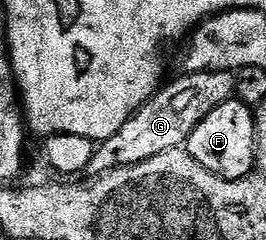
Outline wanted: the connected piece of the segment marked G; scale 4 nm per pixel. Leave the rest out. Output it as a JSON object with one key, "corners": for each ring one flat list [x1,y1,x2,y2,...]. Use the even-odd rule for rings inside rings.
{"corners":[[192,71,183,76,183,79,178,79,175,83,167,82,140,110,128,117,128,121,124,121,124,125,120,125,120,129,116,129,112,137,101,140,95,146,92,161,88,161,85,170,91,180,99,179,101,175,107,175,121,167,148,161,148,157,156,157,156,153,168,153,168,149,177,147,185,148,196,125,200,125,200,121,204,121,204,117,208,117,212,109,235,98,235,72]]}

